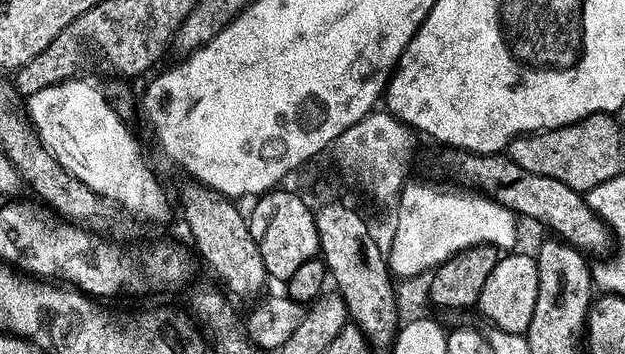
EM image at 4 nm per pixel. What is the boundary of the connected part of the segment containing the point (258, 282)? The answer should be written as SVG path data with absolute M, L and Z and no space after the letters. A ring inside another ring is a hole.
M192 182L185 191L185 215L189 218L189 231L193 234L193 243L197 246L196 254L205 258L205 263L225 282L224 290L230 296L238 295L241 299L253 299L267 284L263 257L259 253L256 241L249 228L248 218L243 214L236 202L230 201L217 191L212 191L208 187L202 187L198 182Z

